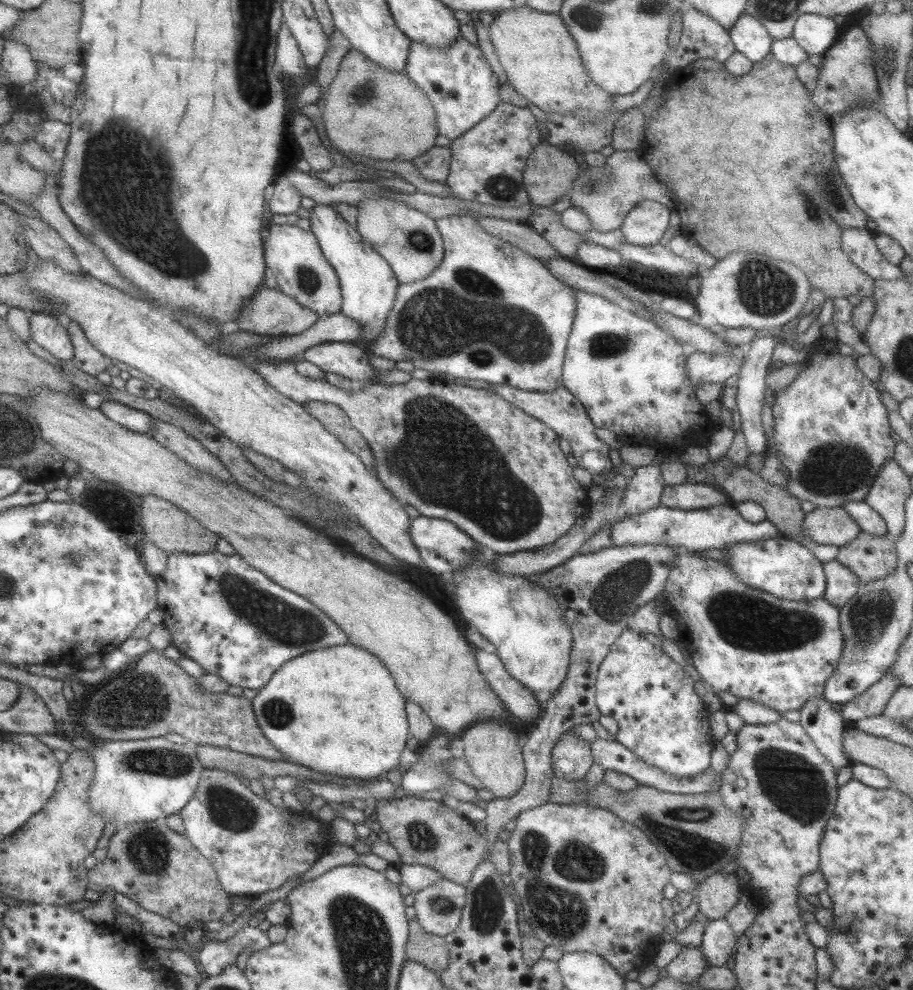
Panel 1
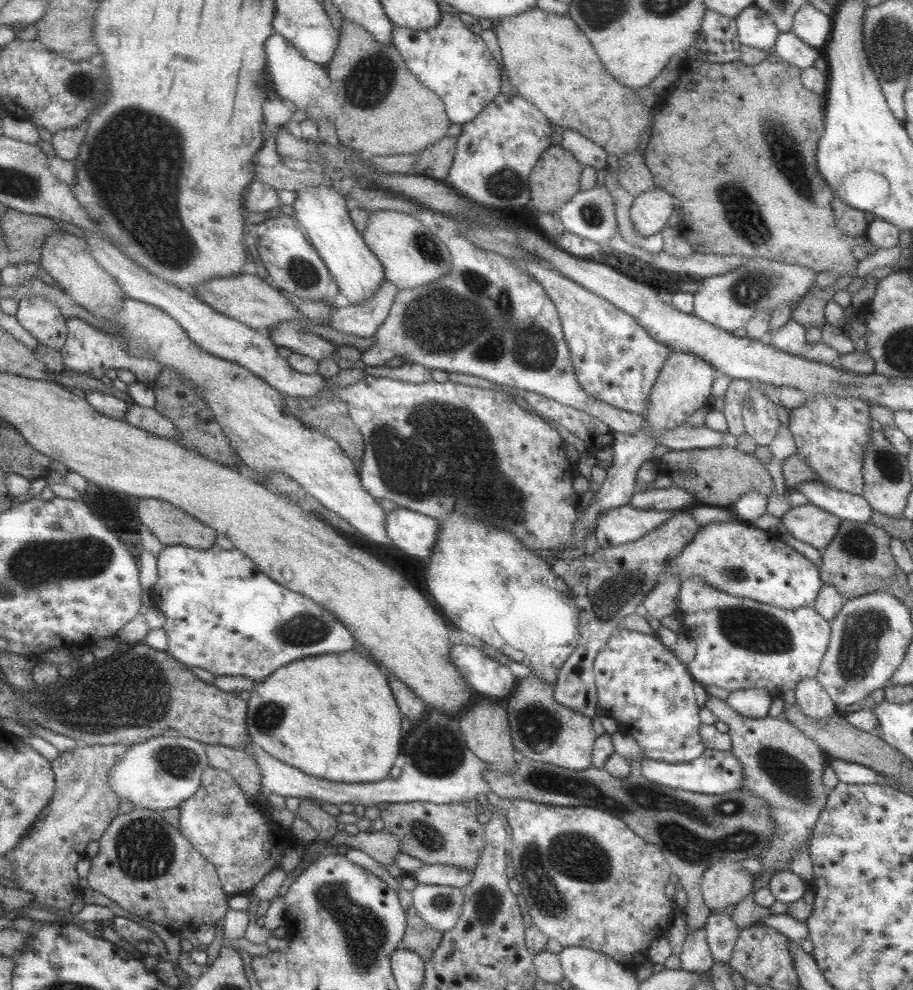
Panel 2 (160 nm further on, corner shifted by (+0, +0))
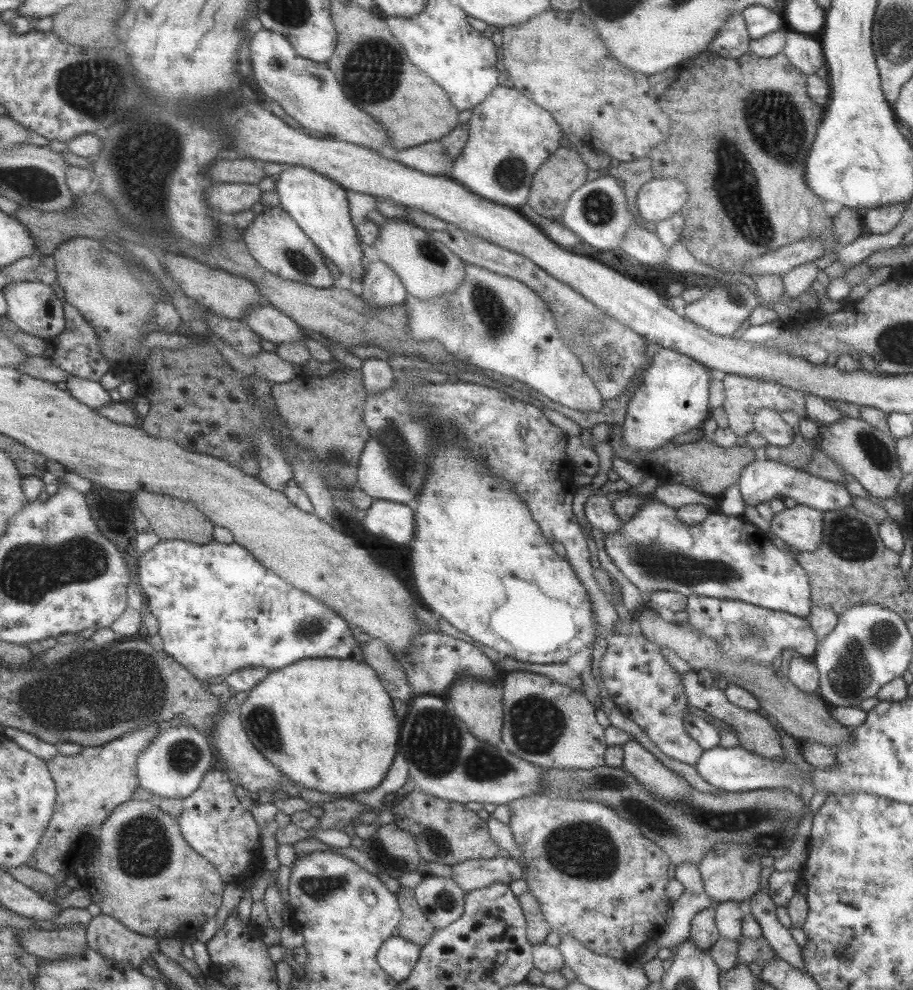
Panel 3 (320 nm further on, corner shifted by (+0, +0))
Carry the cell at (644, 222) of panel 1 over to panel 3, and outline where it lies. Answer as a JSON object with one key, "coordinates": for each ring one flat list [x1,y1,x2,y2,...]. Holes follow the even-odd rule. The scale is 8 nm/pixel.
{"coordinates":[[655,178,639,188,634,212,652,226,678,213,689,200,687,188,676,178]]}

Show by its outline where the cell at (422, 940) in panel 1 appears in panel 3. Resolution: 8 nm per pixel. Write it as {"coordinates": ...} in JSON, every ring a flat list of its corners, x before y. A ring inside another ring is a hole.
{"coordinates":[[400,885,394,895,401,911,401,920,398,922,395,934,422,946,431,938,436,928,433,928,416,903,414,889]]}

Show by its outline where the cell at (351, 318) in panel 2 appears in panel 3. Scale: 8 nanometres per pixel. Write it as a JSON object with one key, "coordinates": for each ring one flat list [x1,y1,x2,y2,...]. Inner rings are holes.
{"coordinates":[[379,259,367,267,360,282,360,297,370,306,389,310,392,304,399,304,408,297,407,291,396,272]]}

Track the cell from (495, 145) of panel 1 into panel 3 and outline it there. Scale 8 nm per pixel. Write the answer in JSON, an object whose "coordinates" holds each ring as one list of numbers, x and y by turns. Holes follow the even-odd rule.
{"coordinates":[[498,85,471,109,468,137,452,162,449,177,484,200,505,206,526,204,535,171,559,147,560,127,546,110,529,102,514,87]]}

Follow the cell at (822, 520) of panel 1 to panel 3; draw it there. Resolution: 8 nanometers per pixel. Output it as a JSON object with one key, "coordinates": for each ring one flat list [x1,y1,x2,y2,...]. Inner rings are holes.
{"coordinates":[[796,504,775,513,768,528,791,549,814,552,822,540,822,514,820,510]]}

